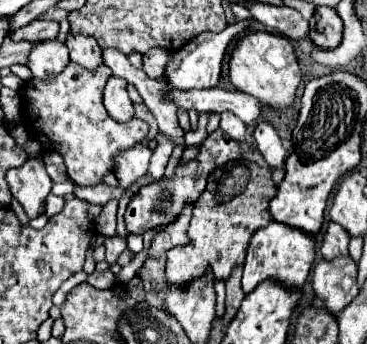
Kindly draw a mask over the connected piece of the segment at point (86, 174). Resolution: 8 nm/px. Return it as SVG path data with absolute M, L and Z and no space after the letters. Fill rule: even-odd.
M69 63L53 83L31 79L23 87L27 111L23 121L45 149L55 149L63 155L69 177L79 185L97 185L107 173L115 171L115 157L133 145L147 139L149 125L141 119L117 123L103 105L103 89L111 77L109 67L101 65L97 71L85 71Z

